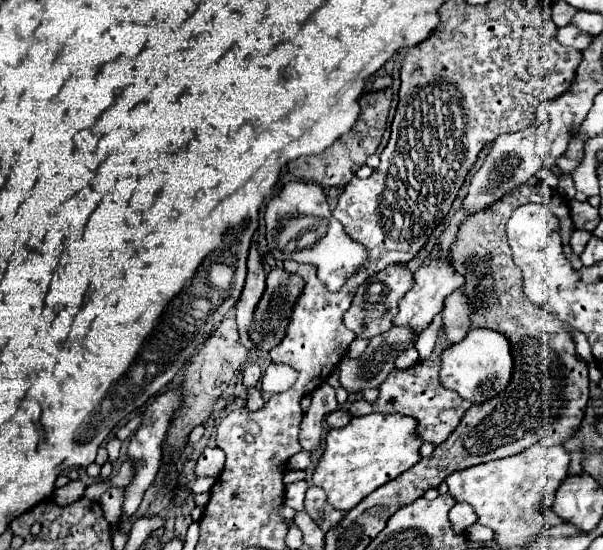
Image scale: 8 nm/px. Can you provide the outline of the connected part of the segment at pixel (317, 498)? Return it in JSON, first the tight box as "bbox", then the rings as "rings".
{"bbox":[304,487,344,531],"rings":[[[308,487],[304,507],[306,507],[308,515],[320,525],[322,531],[328,531],[336,523],[340,523],[340,519],[344,517],[342,511],[336,511],[334,507],[330,507],[326,503],[326,493],[320,487]]]}

